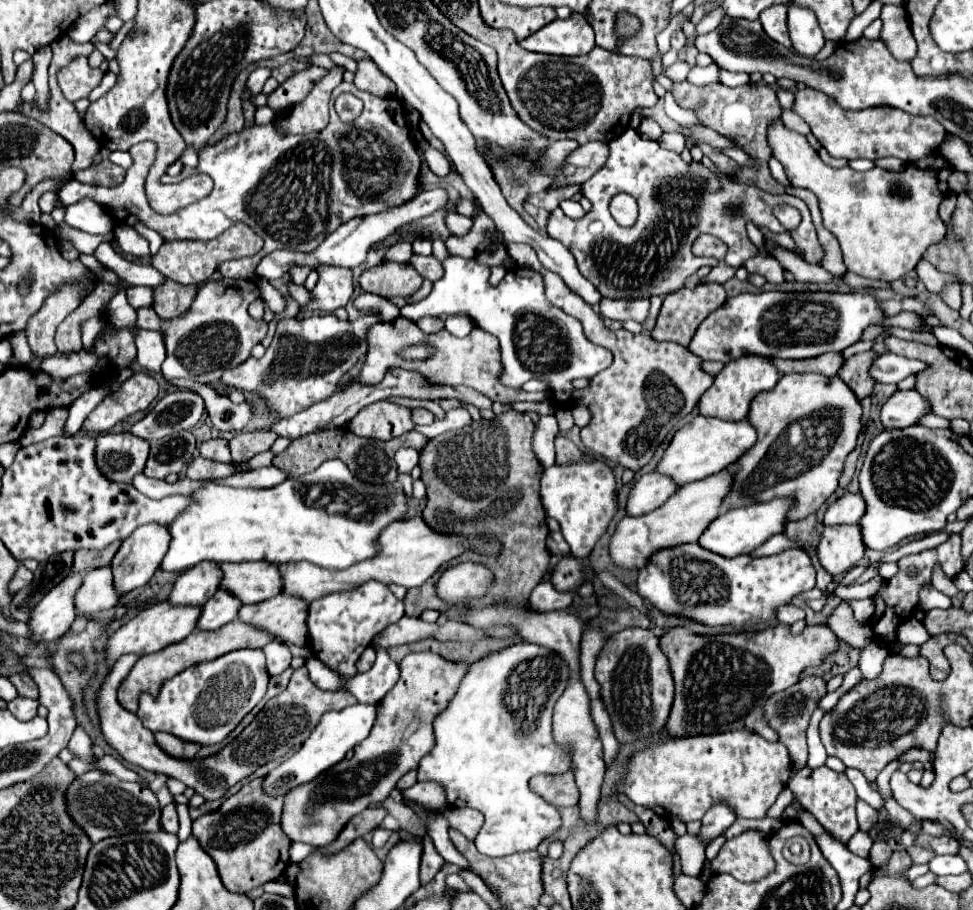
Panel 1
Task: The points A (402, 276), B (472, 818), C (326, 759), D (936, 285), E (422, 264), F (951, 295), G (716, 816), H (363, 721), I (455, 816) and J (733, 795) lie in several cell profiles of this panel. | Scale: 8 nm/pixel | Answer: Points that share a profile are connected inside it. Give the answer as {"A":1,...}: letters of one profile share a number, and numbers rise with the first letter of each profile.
{"A":1,"B":2,"C":3,"D":4,"E":5,"F":6,"G":7,"H":3,"I":2,"J":8}

